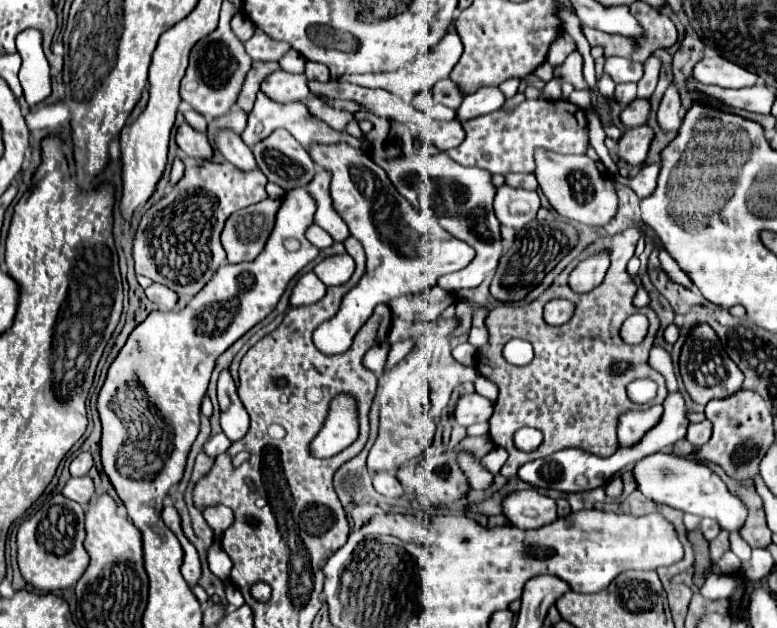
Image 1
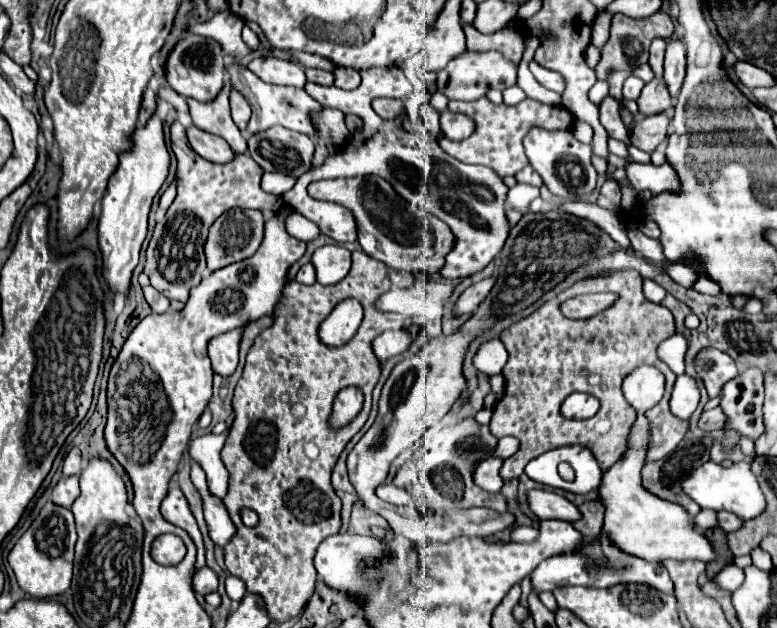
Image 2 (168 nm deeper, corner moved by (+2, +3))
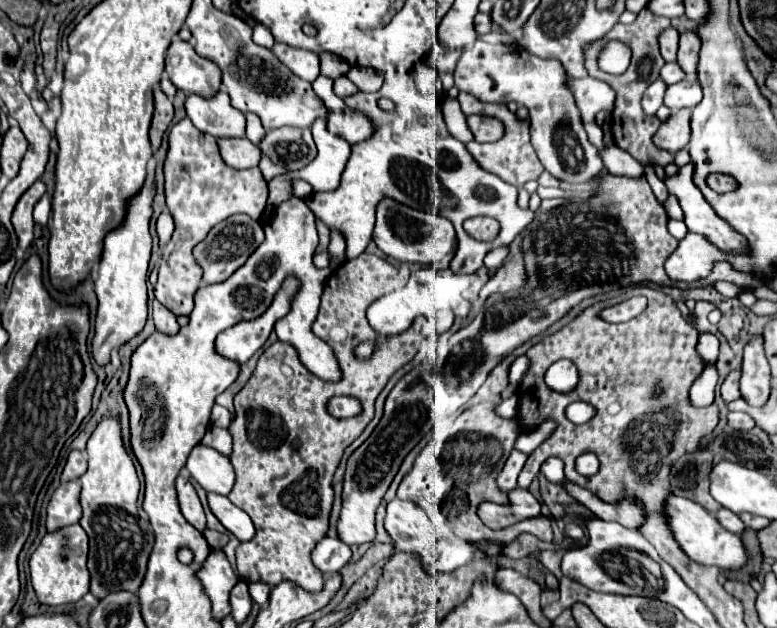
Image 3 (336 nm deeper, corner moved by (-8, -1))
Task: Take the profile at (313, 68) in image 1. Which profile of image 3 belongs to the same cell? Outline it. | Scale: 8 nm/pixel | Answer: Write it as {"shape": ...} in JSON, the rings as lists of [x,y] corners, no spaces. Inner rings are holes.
{"shape":[[[341,76],[339,80],[335,80],[335,86],[333,88],[335,88],[335,94],[339,98],[347,98],[347,96],[353,96],[353,94],[359,92],[359,88],[347,76]]]}

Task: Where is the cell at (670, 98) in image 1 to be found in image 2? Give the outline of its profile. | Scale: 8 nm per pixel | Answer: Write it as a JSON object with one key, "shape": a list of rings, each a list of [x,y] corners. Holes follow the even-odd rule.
{"shape":[[[671,40],[665,52],[665,82],[671,98],[675,100],[685,78],[685,46],[679,40]]]}

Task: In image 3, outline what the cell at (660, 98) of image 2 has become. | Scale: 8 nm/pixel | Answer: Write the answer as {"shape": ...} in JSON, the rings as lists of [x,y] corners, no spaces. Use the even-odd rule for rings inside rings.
{"shape":[[[681,80],[667,88],[665,106],[669,106],[671,110],[693,108],[701,102],[701,98],[703,98],[703,88],[697,80]]]}

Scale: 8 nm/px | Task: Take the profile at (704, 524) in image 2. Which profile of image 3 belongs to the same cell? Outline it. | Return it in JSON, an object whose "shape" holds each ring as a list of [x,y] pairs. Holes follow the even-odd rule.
{"shape":[[[721,508],[717,514],[717,520],[721,520],[721,524],[723,524],[723,528],[727,528],[729,532],[735,532],[735,534],[741,534],[747,526],[741,522],[741,518],[737,516],[737,514],[733,514],[731,510],[727,510],[727,508]]]}

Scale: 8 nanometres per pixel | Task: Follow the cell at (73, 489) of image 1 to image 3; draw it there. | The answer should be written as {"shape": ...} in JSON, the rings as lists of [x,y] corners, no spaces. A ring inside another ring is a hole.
{"shape":[[[79,478],[63,482],[51,496],[47,504],[47,532],[77,524],[81,520],[79,504]]]}

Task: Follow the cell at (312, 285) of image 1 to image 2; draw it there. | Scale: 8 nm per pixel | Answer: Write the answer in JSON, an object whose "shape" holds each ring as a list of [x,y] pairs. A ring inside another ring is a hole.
{"shape":[[[305,264],[305,266],[301,266],[301,270],[297,272],[295,280],[297,280],[299,284],[305,284],[305,286],[311,286],[311,284],[315,284],[315,268],[313,268],[311,264]]]}

